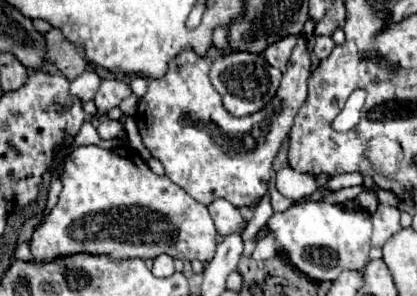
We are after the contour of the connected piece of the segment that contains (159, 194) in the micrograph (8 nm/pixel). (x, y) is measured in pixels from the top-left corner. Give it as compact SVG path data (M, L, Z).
M86 145L74 149L64 161L62 185L58 203L48 211L48 215L42 217L32 235L34 261L52 261L60 255L84 251L104 253L116 259L154 259L168 253L174 259L200 259L202 263L208 263L216 253L216 227L206 205L192 199L168 177L152 173L146 161L130 147L102 149L98 145Z

